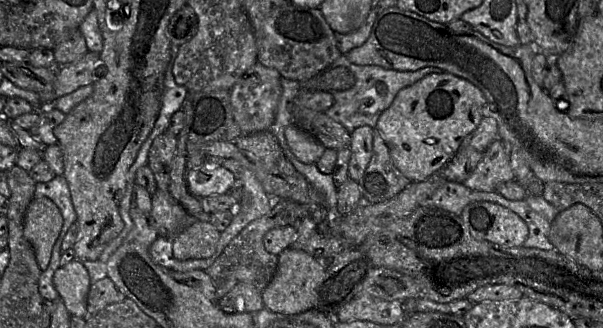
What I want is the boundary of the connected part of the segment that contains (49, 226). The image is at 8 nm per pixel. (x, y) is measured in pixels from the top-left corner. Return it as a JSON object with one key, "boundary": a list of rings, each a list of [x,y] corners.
{"boundary":[[[46,196],[32,198],[24,215],[23,235],[31,245],[41,271],[49,264],[62,225],[62,215],[52,200]]]}

